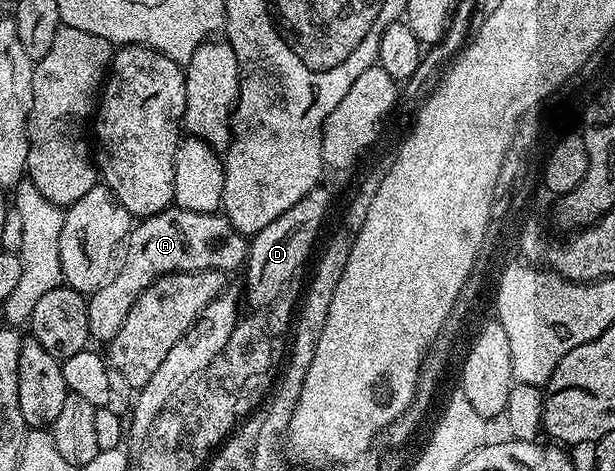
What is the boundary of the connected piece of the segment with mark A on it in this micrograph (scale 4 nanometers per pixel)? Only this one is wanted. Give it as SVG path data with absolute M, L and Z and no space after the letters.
M177 206L165 208L154 216L139 219L131 227L129 236L124 241L125 251L130 251L126 261L117 265L116 271L101 284L96 291L89 293L88 330L91 341L99 340L102 346L109 345L128 310L140 298L140 294L153 280L161 276L171 276L174 272L224 272L233 274L245 265L248 255L248 240L237 232L225 214L212 212L189 212Z

